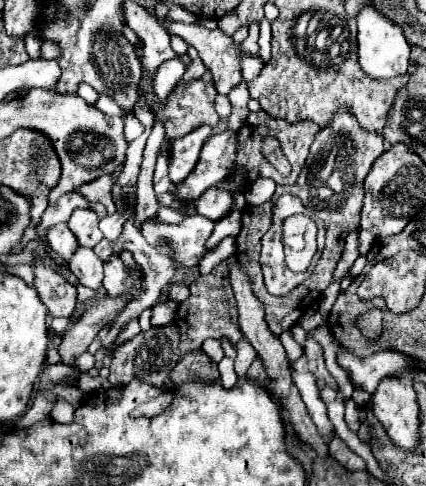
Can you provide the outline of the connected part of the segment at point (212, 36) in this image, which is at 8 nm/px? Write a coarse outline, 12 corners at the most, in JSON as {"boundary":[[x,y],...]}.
{"boundary":[[163,19],[199,51],[217,91],[241,83],[241,53],[259,55],[259,25],[239,45],[221,29]]}

